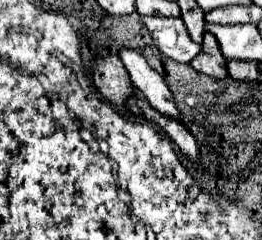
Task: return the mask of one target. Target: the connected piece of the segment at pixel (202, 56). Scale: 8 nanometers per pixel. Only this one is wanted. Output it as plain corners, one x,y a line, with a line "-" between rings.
211,32
203,34
201,52
191,60
191,66
211,78
227,78
227,60
219,54
219,44

